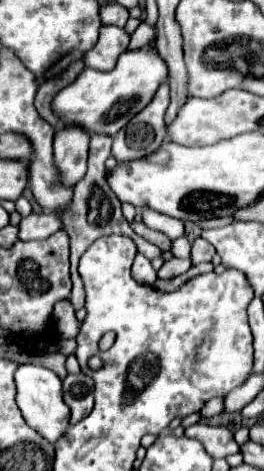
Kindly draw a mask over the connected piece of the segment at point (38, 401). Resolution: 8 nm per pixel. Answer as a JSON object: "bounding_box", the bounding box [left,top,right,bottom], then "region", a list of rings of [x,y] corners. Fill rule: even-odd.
{"bounding_box":[16,364,70,442],"region":[[[20,364],[16,374],[16,404],[22,412],[24,418],[28,418],[28,426],[32,426],[42,438],[46,438],[48,442],[56,442],[64,430],[68,428],[68,418],[70,418],[70,410],[62,400],[62,382],[60,378],[44,368],[44,366],[30,366],[30,364]]]}

